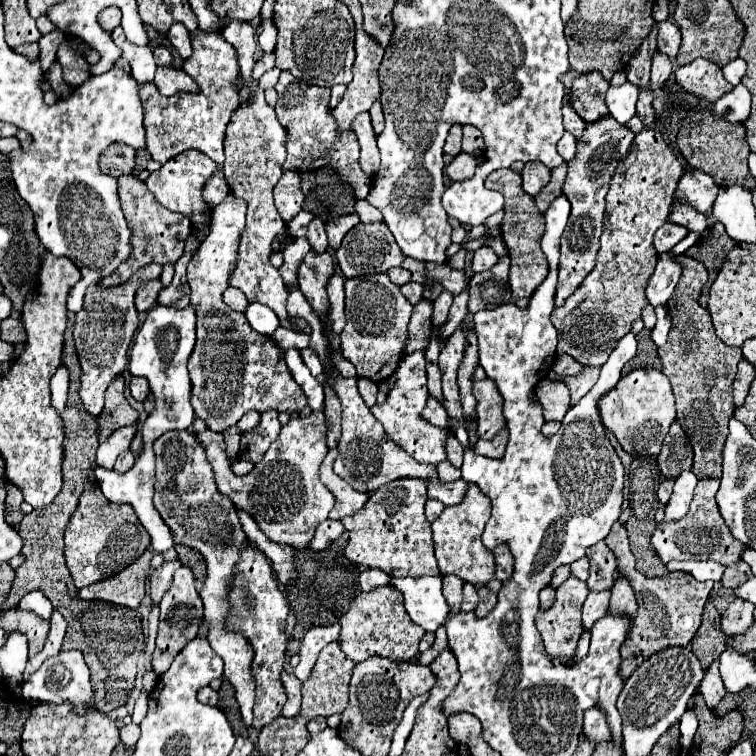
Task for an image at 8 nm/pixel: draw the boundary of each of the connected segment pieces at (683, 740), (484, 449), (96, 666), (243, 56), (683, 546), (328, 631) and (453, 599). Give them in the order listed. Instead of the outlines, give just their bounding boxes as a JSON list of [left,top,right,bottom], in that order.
[[680,701,698,749],[474,429,508,457],[60,595,144,713],[222,21,258,97],[652,479,746,565],[294,623,340,682],[442,575,464,613]]

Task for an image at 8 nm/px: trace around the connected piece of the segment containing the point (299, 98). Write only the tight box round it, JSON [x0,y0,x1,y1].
[276,71,370,199]

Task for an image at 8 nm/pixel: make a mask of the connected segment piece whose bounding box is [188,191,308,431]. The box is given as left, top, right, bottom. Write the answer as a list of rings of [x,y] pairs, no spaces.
[[[228,191],[226,199],[218,207],[214,207],[212,213],[214,215],[210,223],[210,235],[206,235],[200,249],[194,253],[192,261],[188,263],[188,285],[192,291],[190,305],[196,309],[196,317],[198,317],[196,347],[188,361],[190,379],[192,379],[192,407],[196,411],[196,417],[204,419],[212,431],[224,431],[236,425],[236,421],[252,409],[260,413],[274,409],[278,413],[284,411],[290,415],[298,415],[308,405],[308,399],[304,391],[298,387],[298,383],[294,381],[292,373],[288,371],[284,361],[284,351],[276,345],[276,341],[270,335],[262,335],[254,331],[246,315],[230,309],[222,299],[222,293],[226,291],[226,287],[230,287],[228,281],[234,271],[234,263],[238,263],[238,239],[242,237],[242,227],[246,227],[244,225],[246,203],[242,203],[242,199],[238,199],[232,191]]]

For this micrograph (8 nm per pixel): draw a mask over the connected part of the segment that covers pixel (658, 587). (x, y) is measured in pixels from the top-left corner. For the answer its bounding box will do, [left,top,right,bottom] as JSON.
[604,521,712,659]

